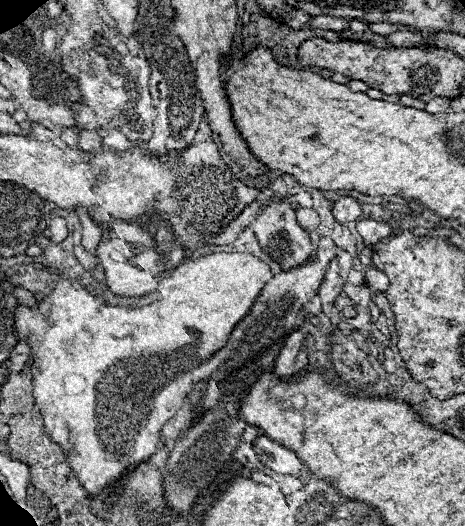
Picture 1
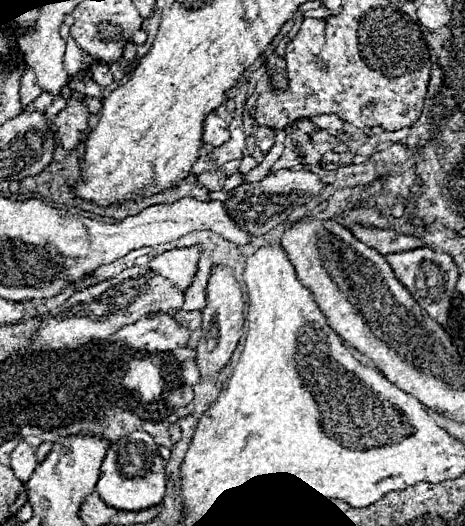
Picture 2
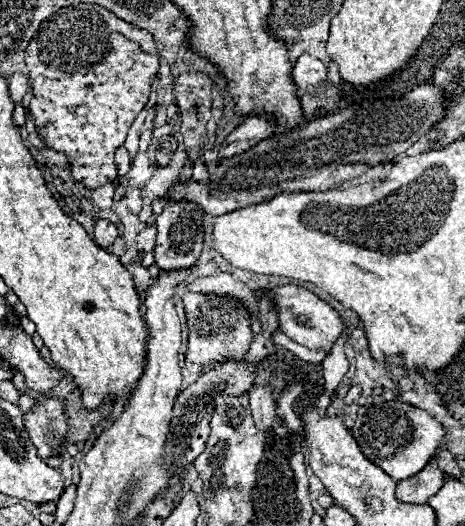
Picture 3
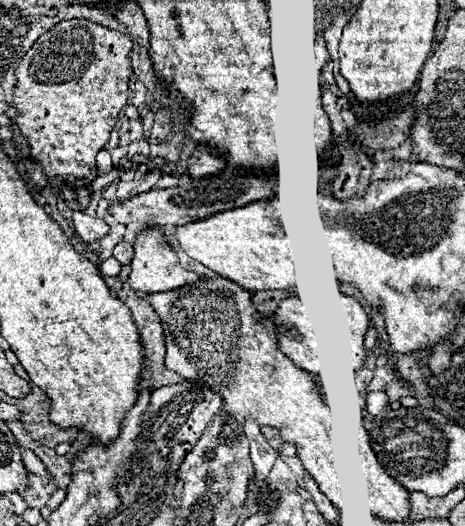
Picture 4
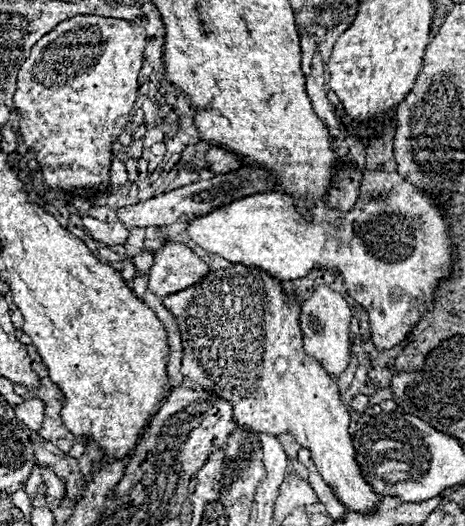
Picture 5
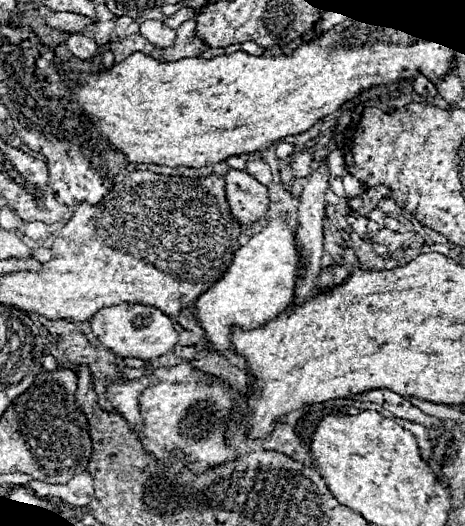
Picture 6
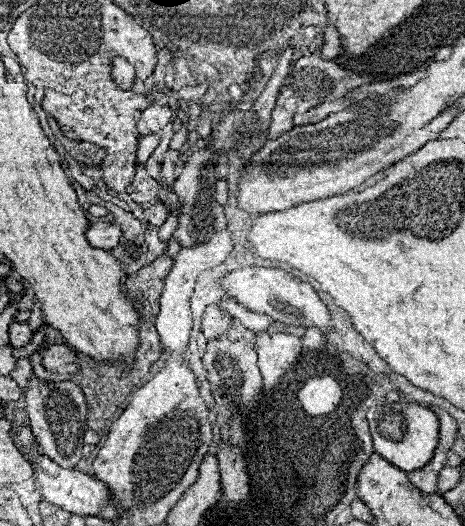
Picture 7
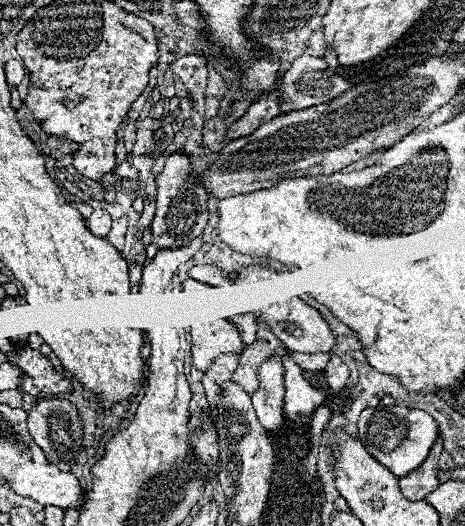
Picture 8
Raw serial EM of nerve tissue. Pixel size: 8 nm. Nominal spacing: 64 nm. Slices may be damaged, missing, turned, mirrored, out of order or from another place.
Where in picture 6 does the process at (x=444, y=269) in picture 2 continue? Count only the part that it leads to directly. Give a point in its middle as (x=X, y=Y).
(x=449, y=414)

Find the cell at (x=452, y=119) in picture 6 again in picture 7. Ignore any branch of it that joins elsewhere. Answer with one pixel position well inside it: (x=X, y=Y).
(x=68, y=42)

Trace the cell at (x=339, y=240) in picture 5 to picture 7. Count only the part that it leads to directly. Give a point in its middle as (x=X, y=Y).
(x=411, y=261)

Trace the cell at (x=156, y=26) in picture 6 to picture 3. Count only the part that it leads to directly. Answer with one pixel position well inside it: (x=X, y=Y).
(x=7, y=391)

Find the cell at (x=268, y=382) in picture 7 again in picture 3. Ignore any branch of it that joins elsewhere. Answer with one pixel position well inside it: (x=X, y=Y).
(x=265, y=413)

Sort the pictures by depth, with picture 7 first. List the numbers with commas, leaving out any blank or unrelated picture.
7, 2, 8, 3, 1, 4, 5, 6

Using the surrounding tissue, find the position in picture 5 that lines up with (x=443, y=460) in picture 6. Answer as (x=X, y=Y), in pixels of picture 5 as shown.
(x=349, y=5)

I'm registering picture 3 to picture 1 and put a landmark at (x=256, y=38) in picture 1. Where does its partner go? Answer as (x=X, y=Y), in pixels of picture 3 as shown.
(x=81, y=424)

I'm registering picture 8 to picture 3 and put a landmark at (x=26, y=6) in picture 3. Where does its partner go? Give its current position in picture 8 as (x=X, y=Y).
(x=20, y=0)

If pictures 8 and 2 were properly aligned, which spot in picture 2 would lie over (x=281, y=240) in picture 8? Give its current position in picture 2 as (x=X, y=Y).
(x=260, y=306)

